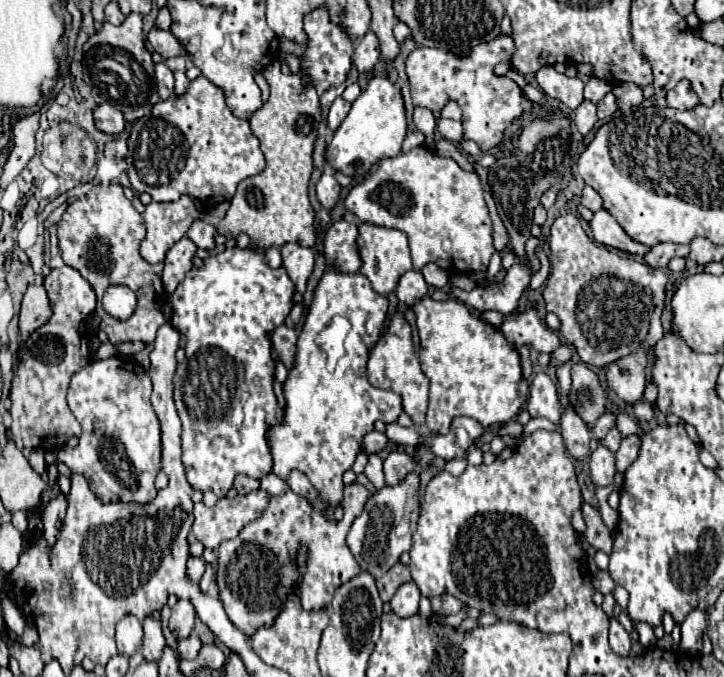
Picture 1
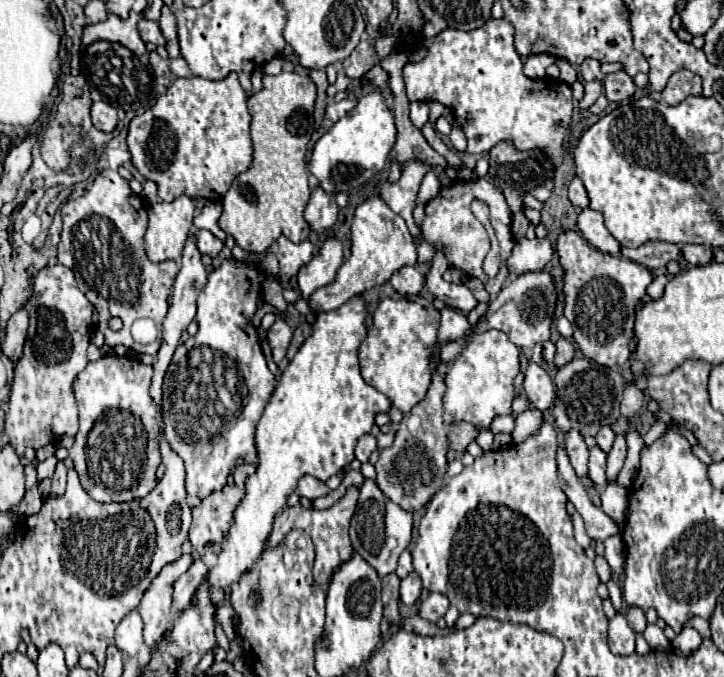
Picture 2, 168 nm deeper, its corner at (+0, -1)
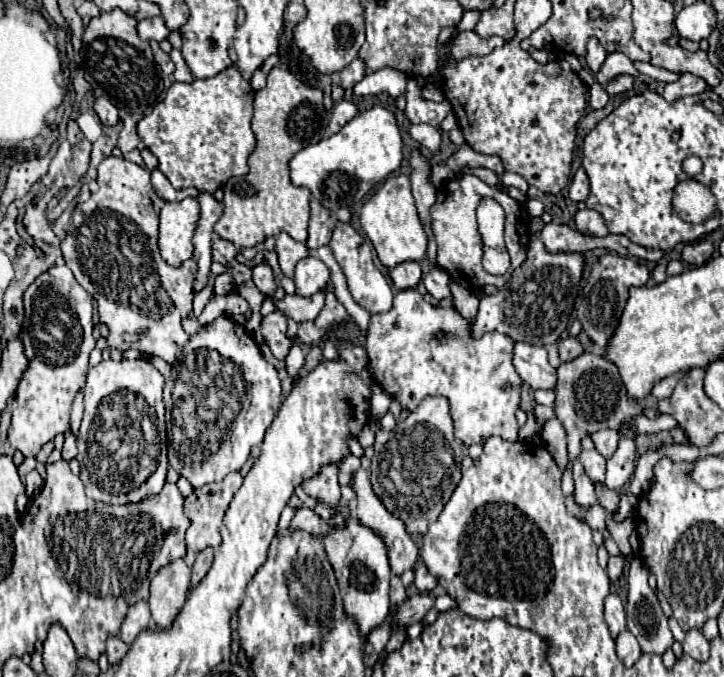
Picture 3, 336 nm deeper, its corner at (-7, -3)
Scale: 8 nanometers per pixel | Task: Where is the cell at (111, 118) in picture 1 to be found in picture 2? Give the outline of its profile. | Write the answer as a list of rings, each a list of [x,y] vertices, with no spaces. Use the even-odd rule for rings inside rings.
[[[97,101],[91,105],[91,119],[93,119],[93,125],[105,133],[117,127],[117,111],[105,101]]]

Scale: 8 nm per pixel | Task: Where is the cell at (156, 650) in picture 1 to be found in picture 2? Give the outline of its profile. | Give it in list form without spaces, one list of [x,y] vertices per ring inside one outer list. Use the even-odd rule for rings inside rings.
[[[181,555],[177,561],[165,565],[161,573],[153,579],[151,587],[145,591],[139,613],[143,617],[145,629],[143,637],[149,647],[155,647],[159,639],[163,639],[167,631],[167,623],[171,619],[171,597],[173,597],[173,583],[187,571],[187,567],[193,563],[193,555]]]

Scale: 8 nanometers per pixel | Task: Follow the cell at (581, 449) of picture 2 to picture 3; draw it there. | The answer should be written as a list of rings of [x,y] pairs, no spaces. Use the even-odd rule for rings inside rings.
[[[576,457],[574,465],[572,465],[572,475],[574,475],[574,483],[576,483],[576,491],[574,491],[574,499],[580,505],[594,505],[596,503],[596,495],[594,495],[594,483],[590,481],[590,477],[586,477],[586,471],[582,469],[580,459]]]

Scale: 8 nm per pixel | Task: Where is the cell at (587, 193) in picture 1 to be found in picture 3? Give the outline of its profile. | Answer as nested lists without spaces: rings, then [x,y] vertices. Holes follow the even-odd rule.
[[[580,167],[572,179],[572,185],[570,185],[570,199],[578,203],[578,201],[586,201],[588,195],[590,195],[590,183],[588,183],[584,169]]]

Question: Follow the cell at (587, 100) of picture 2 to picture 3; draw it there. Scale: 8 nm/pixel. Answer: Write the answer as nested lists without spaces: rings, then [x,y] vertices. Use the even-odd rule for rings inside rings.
[[[610,53],[610,55],[606,57],[602,69],[596,73],[596,81],[598,81],[602,87],[606,87],[614,77],[618,77],[618,75],[622,75],[622,73],[628,73],[628,75],[632,75],[632,77],[638,77],[638,71],[634,69],[632,61],[630,61],[626,55],[622,55],[622,53]]]

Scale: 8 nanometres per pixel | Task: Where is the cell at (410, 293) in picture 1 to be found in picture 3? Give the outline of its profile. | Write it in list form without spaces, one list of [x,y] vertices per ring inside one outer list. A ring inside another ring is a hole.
[[[406,261],[390,269],[390,279],[396,289],[416,289],[422,279],[422,267],[416,261]]]

